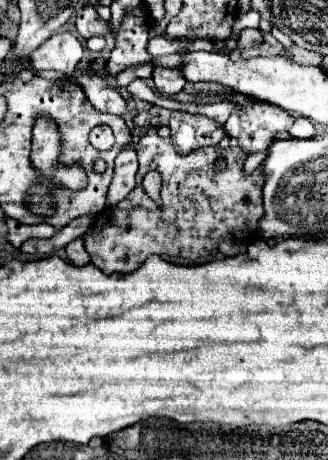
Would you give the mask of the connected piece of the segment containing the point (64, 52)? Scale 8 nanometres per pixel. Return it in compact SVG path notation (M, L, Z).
M55 33L37 53L31 57L31 67L35 71L55 69L65 75L75 71L75 65L83 57L83 43L73 33Z

